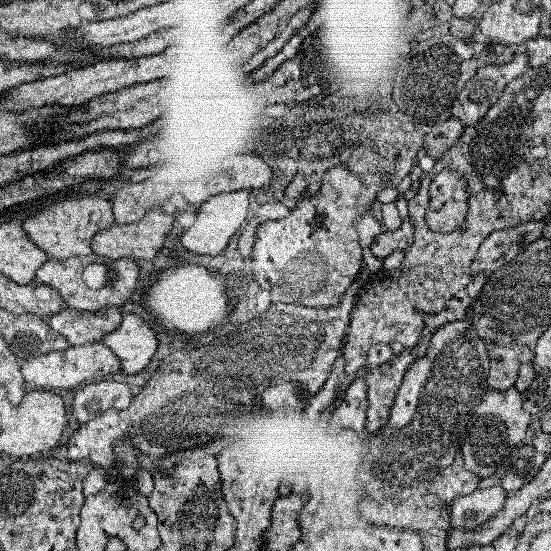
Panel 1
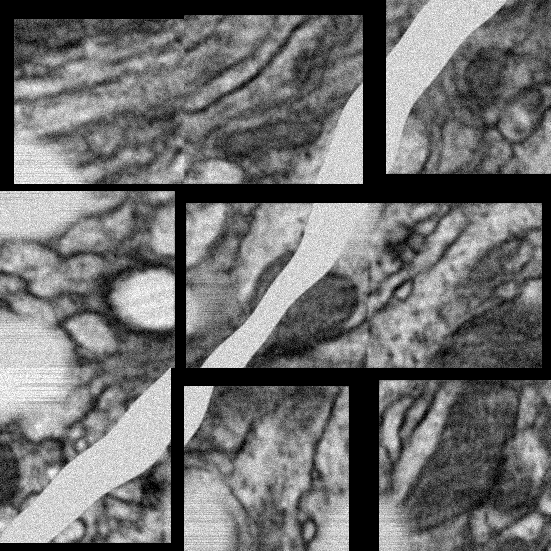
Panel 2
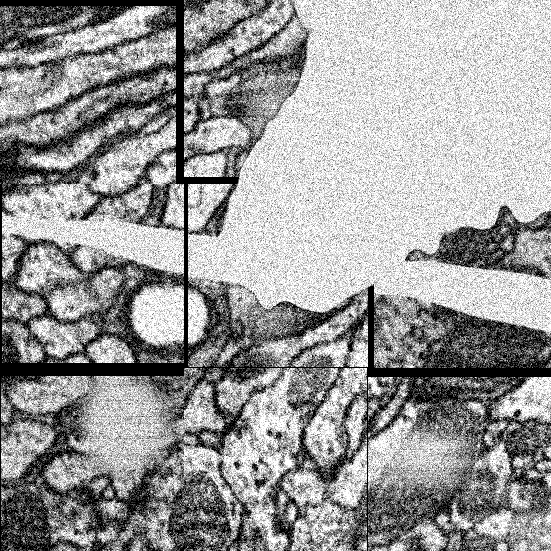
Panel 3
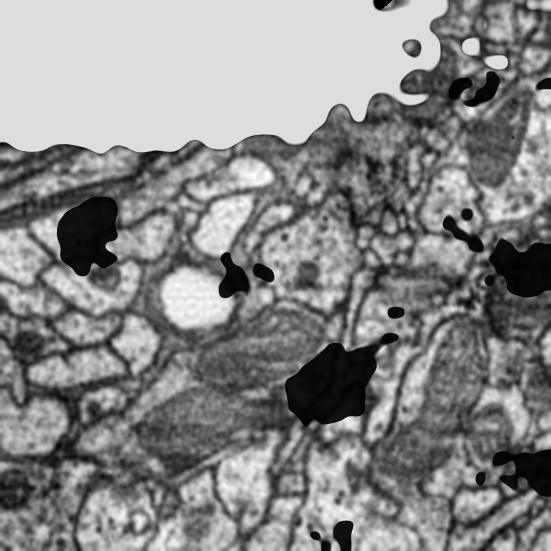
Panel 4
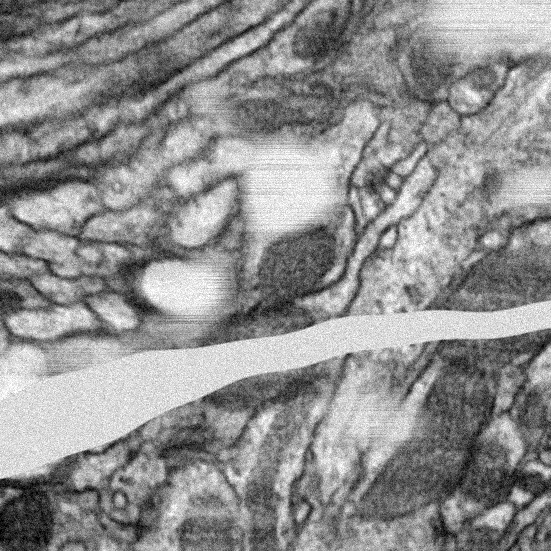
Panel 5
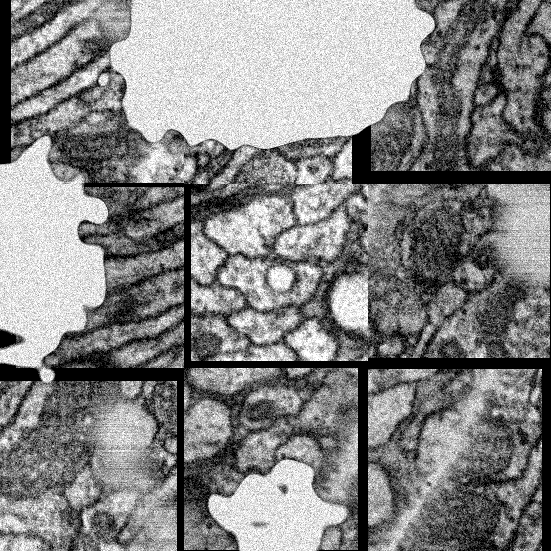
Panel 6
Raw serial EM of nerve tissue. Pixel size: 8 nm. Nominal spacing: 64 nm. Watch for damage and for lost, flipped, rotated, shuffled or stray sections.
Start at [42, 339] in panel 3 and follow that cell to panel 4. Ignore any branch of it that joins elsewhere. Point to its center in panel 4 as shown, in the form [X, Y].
[81, 331]

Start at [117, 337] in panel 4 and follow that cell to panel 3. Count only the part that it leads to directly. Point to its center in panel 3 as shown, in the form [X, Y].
[113, 358]

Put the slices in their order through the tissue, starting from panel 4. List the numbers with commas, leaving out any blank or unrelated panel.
4, 1, 6, 5, 2, 3

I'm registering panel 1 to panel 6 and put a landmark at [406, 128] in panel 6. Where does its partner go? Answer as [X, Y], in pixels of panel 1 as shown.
[214, 519]

